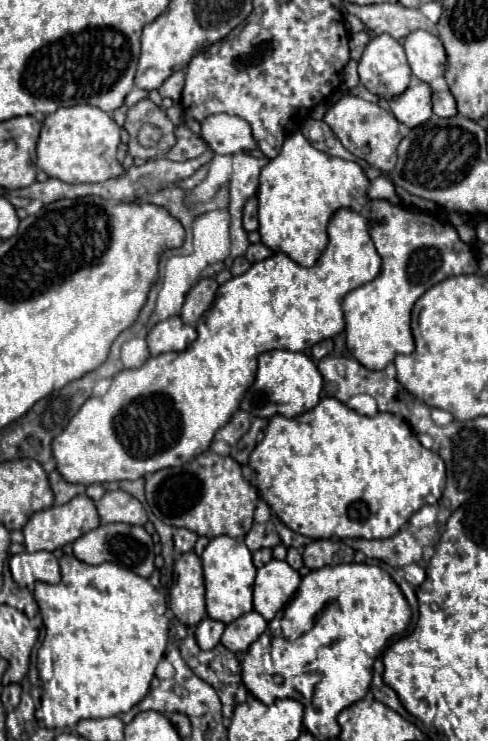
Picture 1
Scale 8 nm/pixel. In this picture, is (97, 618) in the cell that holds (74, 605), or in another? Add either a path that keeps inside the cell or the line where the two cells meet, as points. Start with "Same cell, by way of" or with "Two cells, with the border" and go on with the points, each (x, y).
Same cell, by way of (72, 614)

